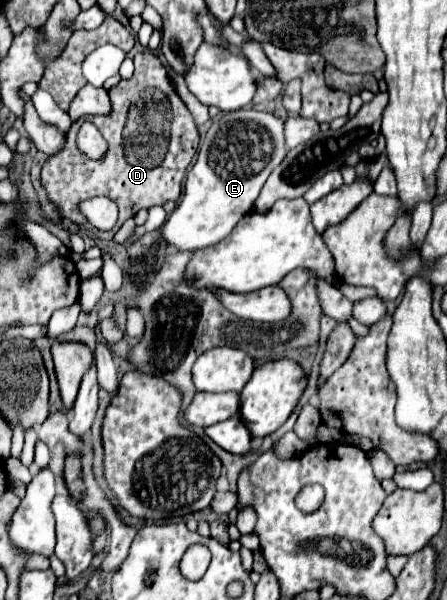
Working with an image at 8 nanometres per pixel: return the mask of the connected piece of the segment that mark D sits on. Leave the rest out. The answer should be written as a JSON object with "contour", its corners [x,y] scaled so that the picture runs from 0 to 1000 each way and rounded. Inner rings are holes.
{"contour":[[[306,90],[298,130],[275,133],[266,143],[248,147],[244,160],[253,170],[253,187],[244,193],[186,193],[181,200],[163,203],[150,223],[145,247],[128,260],[105,263],[92,280],[92,307],[105,320],[105,330],[119,337],[128,357],[163,370],[168,377],[190,377],[190,363],[172,350],[177,333],[239,327],[262,337],[262,377],[248,387],[208,387],[226,400],[253,400],[262,380],[271,380],[271,373],[284,363],[298,363],[315,347],[338,347],[347,340],[369,340],[374,333],[396,333],[405,323],[409,297],[418,290],[418,277],[445,243],[445,217],[432,203],[432,193],[409,167],[396,160],[391,147],[378,137],[369,110],[347,90],[338,90],[338,100],[324,90]],[[271,187],[289,187],[289,200],[284,190],[275,190],[275,210]],[[186,203],[208,203],[244,240],[244,250],[226,267],[204,267],[172,247],[172,220]]]}

